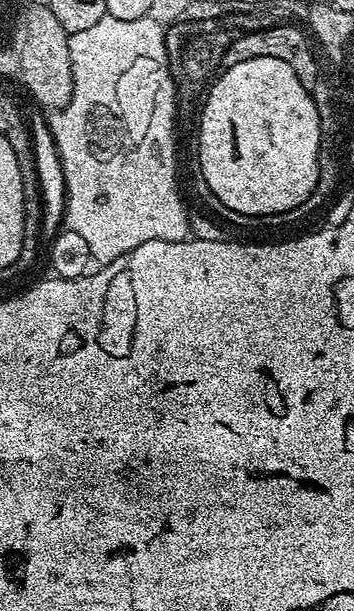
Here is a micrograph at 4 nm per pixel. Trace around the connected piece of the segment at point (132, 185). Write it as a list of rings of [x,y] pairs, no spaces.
[[[110,16],[97,20],[90,28],[72,34],[69,37],[69,60],[73,68],[73,92],[69,104],[54,115],[51,122],[51,134],[55,137],[55,150],[59,153],[59,162],[63,165],[63,182],[67,185],[67,222],[66,229],[79,233],[89,244],[89,252],[96,263],[106,264],[133,252],[137,244],[149,240],[169,240],[182,242],[188,237],[188,207],[183,207],[183,198],[179,195],[179,186],[175,183],[175,122],[177,123],[177,103],[175,101],[175,81],[171,78],[167,53],[165,52],[164,23],[152,16],[137,20],[117,20]]]

